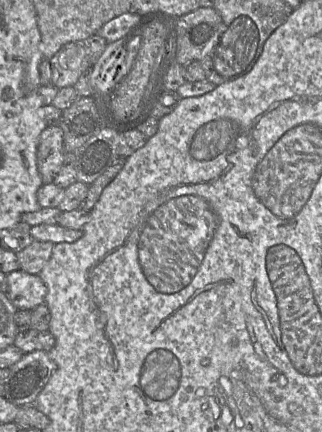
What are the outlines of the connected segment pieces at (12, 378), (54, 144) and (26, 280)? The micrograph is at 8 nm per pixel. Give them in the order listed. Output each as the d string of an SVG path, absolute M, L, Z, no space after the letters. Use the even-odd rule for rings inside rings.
M34 350L10 368L3 397L18 407L33 405L55 370L49 353Z
M60 126L46 127L40 134L37 148L37 167L42 183L52 183L64 165L64 138Z
M16 270L7 275L7 297L17 310L32 311L45 302L47 287L39 275Z

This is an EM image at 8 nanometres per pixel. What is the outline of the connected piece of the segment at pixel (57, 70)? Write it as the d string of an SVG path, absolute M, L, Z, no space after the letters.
M84 41L66 44L50 59L50 62L51 84L58 89L74 86L79 78L91 68Z

